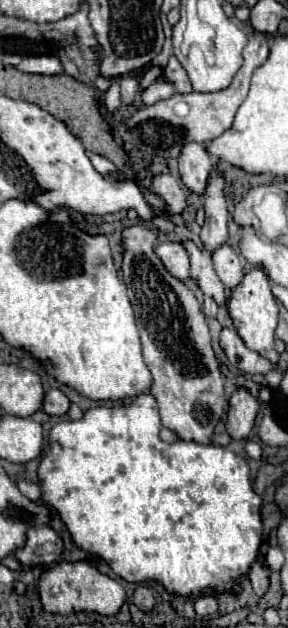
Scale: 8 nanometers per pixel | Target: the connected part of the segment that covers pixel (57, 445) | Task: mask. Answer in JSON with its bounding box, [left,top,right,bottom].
[38,393,262,597]

